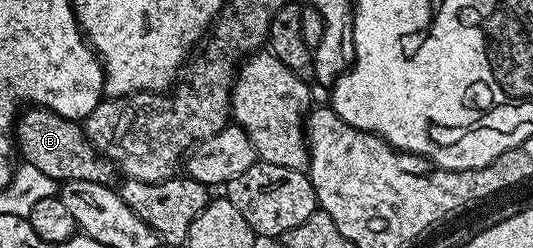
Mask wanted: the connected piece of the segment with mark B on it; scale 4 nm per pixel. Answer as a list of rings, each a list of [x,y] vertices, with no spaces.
[[[34,105],[21,112],[16,123],[16,151],[25,162],[57,181],[96,181],[107,185],[115,182],[116,168],[113,161],[90,144],[83,124],[65,119],[46,107]]]

